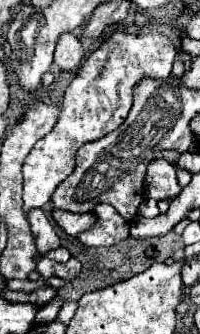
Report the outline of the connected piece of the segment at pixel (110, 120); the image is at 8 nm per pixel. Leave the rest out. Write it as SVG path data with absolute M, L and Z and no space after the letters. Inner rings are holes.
M116 31L86 59L78 73L78 79L64 93L56 127L32 147L24 161L24 213L32 207L44 207L50 201L56 185L74 171L74 155L84 143L96 141L108 133L106 129L114 131L124 123L132 107L134 87L140 79L170 77L174 55L174 43L166 35L136 35L128 31Z

